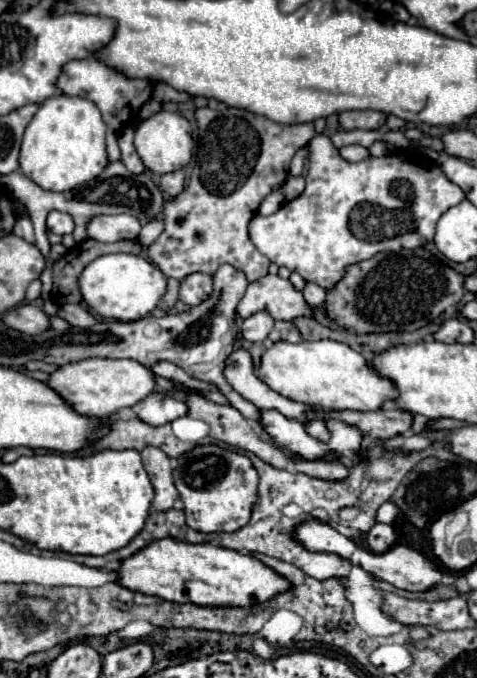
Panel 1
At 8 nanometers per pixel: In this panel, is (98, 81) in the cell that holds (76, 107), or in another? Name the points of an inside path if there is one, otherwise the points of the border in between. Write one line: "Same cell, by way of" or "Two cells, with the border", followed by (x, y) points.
Two cells, with the border (58, 93), (65, 96), (86, 98), (97, 105), (97, 108), (101, 111), (103, 122), (106, 124), (106, 151), (110, 162)

